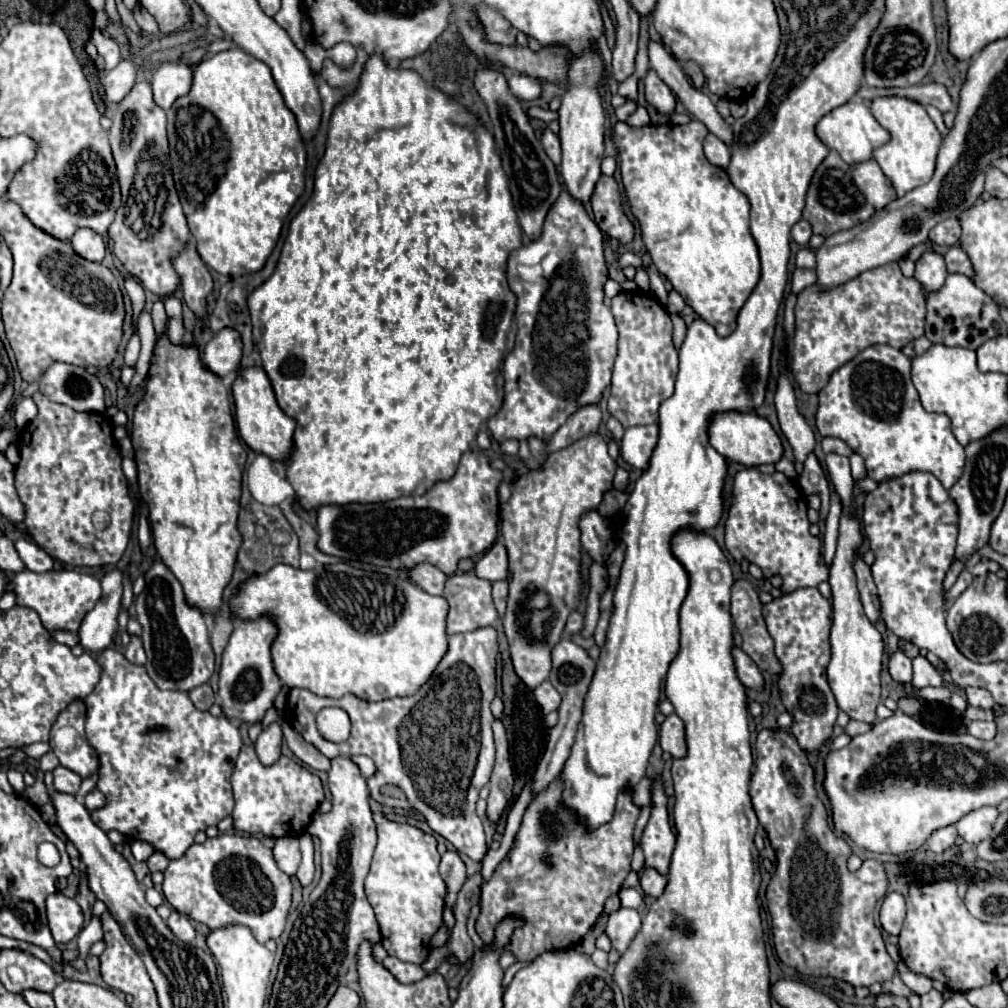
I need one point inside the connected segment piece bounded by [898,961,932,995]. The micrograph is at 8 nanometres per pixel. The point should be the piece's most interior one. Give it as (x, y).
(919, 984)

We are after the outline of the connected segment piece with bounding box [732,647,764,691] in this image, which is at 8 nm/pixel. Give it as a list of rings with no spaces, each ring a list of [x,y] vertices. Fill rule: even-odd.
[[[738,647],[732,649],[732,655],[734,655],[734,663],[736,663],[736,671],[738,671],[740,681],[748,689],[762,691],[764,689],[764,677],[762,677],[762,671],[758,669],[758,665],[744,651],[740,651]]]

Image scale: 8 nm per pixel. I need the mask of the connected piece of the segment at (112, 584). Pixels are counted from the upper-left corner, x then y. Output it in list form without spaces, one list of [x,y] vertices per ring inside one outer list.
[[[114,569],[102,579],[102,597],[80,625],[80,643],[86,651],[98,653],[112,645],[118,631],[118,613],[122,601],[122,571]]]

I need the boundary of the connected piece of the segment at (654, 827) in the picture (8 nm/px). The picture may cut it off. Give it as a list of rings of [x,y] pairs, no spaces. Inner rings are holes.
[[[656,779],[652,789],[652,815],[650,821],[642,833],[642,851],[646,857],[646,867],[656,869],[660,875],[668,873],[670,857],[674,851],[676,837],[668,823],[668,811],[666,811],[666,795],[662,789],[660,779]]]

